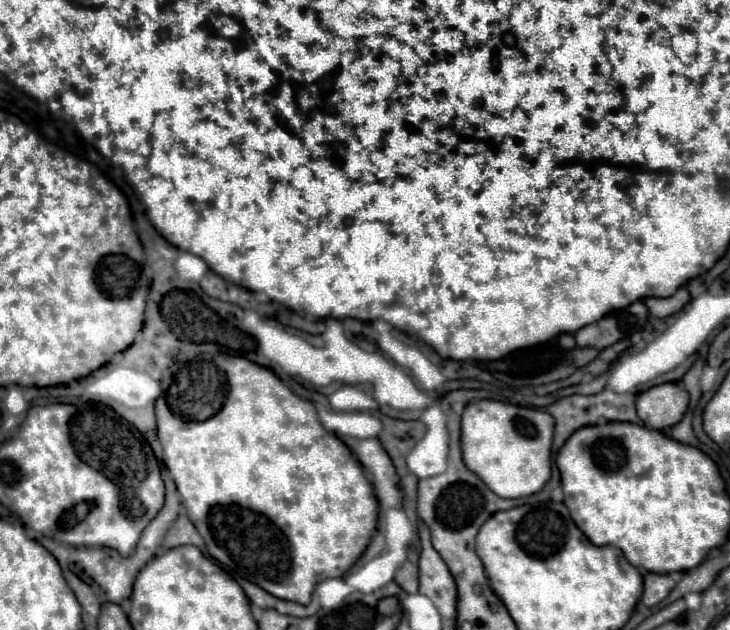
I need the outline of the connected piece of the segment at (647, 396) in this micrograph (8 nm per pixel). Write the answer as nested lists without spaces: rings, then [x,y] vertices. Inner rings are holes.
[[[663,383],[637,395],[639,419],[657,431],[681,421],[689,405],[689,393],[681,383]],[[679,417],[679,419],[675,419]]]

